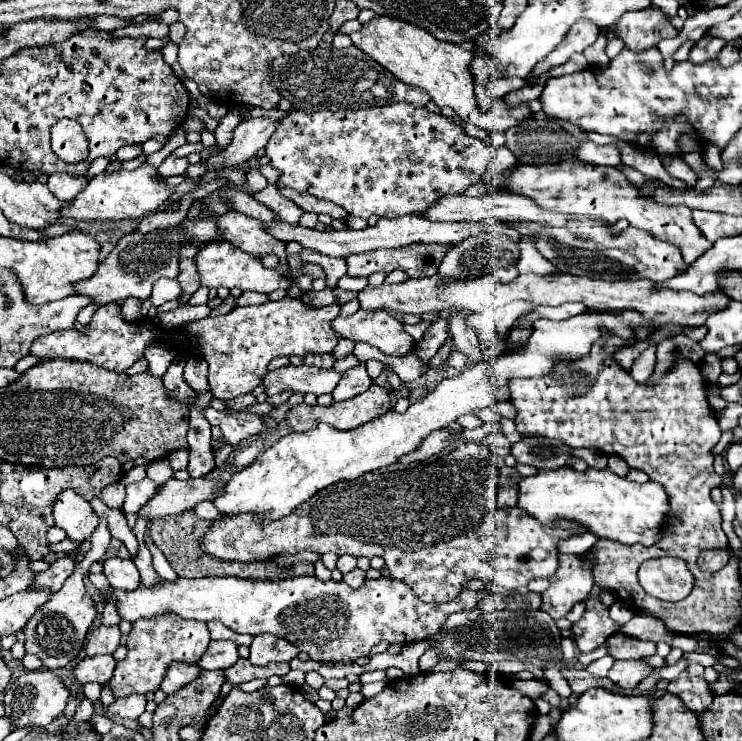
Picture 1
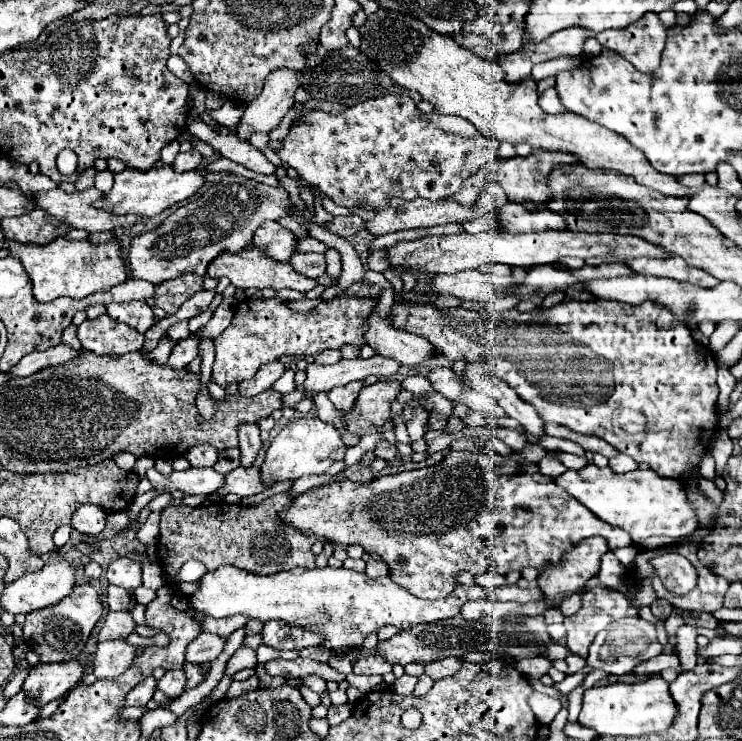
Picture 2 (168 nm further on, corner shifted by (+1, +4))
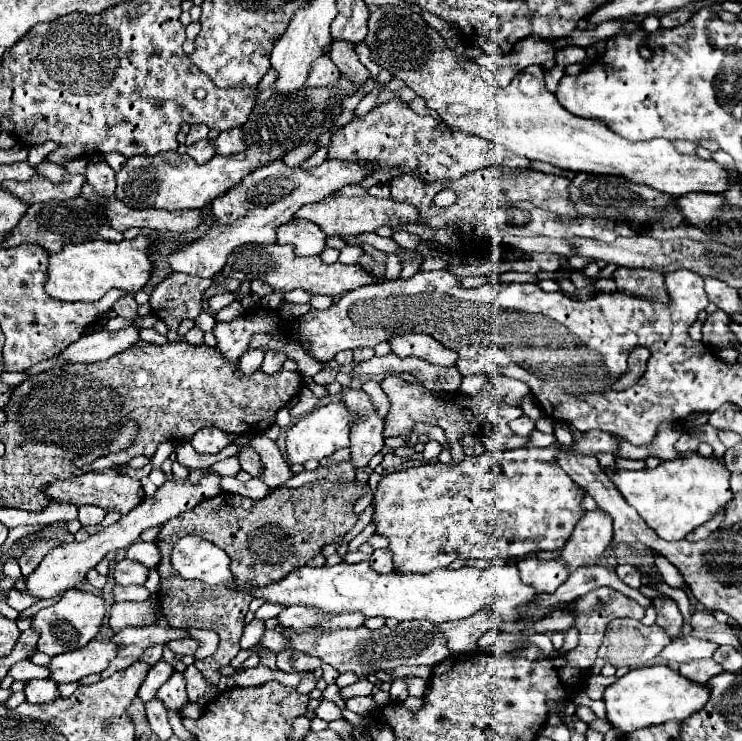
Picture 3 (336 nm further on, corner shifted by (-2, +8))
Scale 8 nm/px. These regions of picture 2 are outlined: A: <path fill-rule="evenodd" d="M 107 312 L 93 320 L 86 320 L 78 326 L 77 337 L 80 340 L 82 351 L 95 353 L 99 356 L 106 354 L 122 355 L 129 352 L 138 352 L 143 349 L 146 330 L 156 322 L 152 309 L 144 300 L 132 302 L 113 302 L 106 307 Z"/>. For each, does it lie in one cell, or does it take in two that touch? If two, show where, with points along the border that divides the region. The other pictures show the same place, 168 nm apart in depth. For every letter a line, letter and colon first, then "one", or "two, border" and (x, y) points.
A: two, border (106, 313), (124, 323), (142, 333)

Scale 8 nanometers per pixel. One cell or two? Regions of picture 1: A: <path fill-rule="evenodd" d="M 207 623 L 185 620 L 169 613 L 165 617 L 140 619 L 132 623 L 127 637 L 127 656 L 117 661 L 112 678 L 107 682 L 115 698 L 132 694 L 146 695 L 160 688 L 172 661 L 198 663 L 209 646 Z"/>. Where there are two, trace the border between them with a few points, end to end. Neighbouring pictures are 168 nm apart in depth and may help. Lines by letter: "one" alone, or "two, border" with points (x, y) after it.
A: one

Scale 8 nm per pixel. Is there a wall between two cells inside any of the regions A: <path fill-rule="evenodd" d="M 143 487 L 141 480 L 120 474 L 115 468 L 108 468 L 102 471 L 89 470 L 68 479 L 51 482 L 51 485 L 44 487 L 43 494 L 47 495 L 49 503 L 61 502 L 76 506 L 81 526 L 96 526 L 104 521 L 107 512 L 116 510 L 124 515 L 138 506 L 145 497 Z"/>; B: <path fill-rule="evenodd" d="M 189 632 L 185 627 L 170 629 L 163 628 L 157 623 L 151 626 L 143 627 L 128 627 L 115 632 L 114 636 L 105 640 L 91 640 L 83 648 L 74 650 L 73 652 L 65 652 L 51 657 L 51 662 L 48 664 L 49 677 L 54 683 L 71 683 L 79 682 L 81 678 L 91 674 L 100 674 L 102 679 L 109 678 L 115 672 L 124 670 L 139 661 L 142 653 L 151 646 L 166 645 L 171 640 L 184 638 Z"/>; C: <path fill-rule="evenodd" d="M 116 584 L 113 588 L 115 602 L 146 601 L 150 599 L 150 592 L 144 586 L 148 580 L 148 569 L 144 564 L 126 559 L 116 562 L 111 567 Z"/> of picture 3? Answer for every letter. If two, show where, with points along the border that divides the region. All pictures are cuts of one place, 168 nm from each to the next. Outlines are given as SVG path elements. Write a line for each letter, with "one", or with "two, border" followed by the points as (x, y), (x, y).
A: two, border (77, 508), (84, 504), (95, 504), (106, 512)
B: two, border (109, 638), (116, 646), (116, 652), (100, 674)
C: two, border (116, 584), (130, 585), (143, 585)

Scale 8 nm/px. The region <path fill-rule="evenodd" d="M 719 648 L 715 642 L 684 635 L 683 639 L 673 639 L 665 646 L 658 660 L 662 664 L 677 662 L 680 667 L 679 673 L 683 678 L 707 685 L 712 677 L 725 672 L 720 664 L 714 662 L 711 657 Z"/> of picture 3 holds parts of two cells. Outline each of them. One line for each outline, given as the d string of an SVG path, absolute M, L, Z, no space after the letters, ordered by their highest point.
M684 635L683 639L673 639L672 642L669 642L668 646L660 651L658 660L662 664L672 661L683 664L693 662L693 660L708 659L717 648L719 648L719 645L715 642Z
M713 658L693 660L693 662L685 662L679 665L679 673L683 678L707 685L712 677L725 672L720 664L714 662Z

